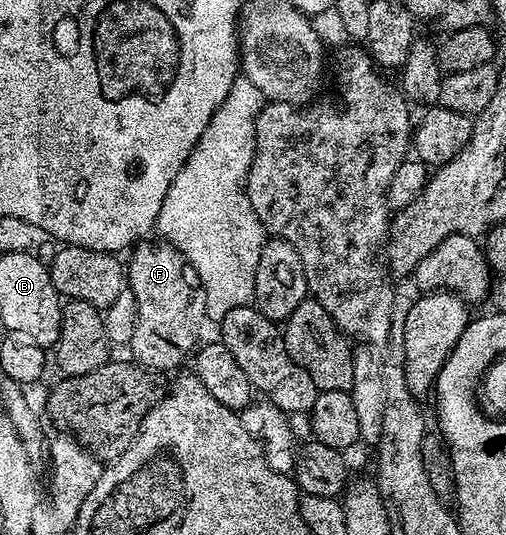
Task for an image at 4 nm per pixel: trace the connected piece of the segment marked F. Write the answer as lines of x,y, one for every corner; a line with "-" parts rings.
141,241
131,248
132,256
126,259
126,285
134,293
134,301
138,303
138,315
134,325
134,337
130,344
131,358
141,367
147,367
153,373
159,371
175,372
180,362
195,352
198,347
196,338
200,335
200,326
206,323
204,314
204,291
200,288
198,273
186,261
184,254
174,249
169,243

